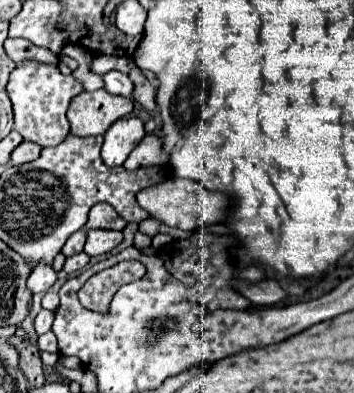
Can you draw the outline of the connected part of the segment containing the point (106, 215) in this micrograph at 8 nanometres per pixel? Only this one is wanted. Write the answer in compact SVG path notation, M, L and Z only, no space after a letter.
M97 203L89 213L89 221L87 221L85 229L87 231L91 231L91 229L117 229L117 231L121 231L121 229L125 229L125 225L127 225L127 221L123 221L123 217L119 217L111 205Z

